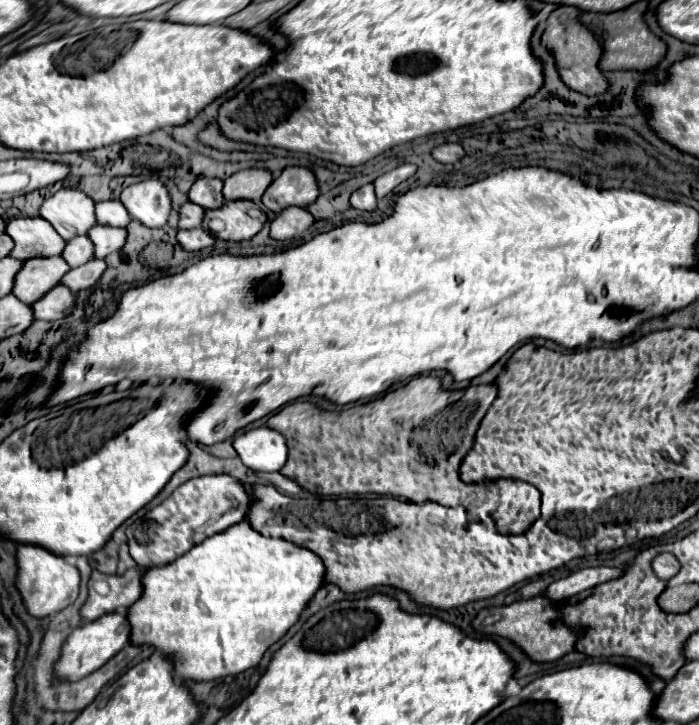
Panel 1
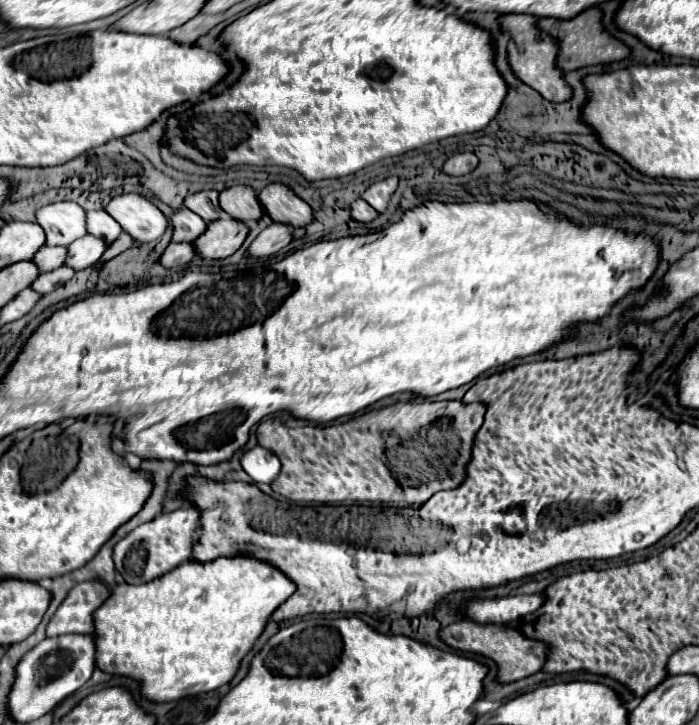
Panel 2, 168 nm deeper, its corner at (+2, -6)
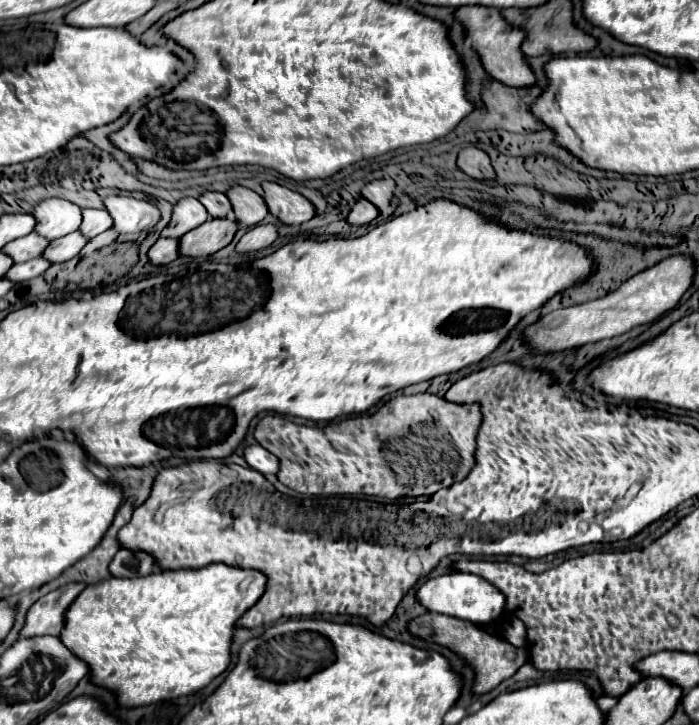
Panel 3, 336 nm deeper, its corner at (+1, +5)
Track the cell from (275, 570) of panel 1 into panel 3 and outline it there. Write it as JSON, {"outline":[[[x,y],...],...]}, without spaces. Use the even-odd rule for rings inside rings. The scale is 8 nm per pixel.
{"outline":[[[221,562],[207,564],[207,566],[197,568],[197,570],[157,570],[151,576],[143,576],[143,578],[139,578],[139,576],[137,578],[107,578],[107,580],[101,580],[97,584],[87,586],[77,596],[77,600],[71,604],[71,608],[67,610],[67,624],[65,624],[65,630],[61,632],[61,640],[67,648],[71,648],[79,658],[83,658],[89,664],[91,680],[95,684],[111,688],[117,692],[117,700],[121,706],[147,706],[147,704],[155,704],[161,700],[171,700],[171,698],[185,696],[185,694],[191,694],[191,692],[205,688],[213,678],[217,678],[221,672],[227,670],[229,660],[231,660],[229,648],[231,648],[231,640],[233,640],[237,622],[263,596],[265,588],[267,588],[267,576],[263,572],[243,570],[243,568],[227,566]]]}

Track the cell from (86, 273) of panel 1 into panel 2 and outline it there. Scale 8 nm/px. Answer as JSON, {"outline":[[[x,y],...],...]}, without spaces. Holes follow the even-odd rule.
{"outline":[[[58,267],[54,271],[48,271],[48,273],[40,273],[34,283],[30,283],[30,289],[38,291],[38,293],[50,293],[54,291],[60,283],[68,281],[70,277],[74,275],[74,271],[70,271],[68,267]]]}

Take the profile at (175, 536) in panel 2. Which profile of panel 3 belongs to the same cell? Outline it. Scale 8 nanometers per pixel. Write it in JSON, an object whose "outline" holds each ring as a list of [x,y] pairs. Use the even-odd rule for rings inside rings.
{"outline":[[[121,548],[111,566],[109,566],[111,574],[113,576],[125,576],[125,578],[133,578],[133,576],[147,576],[147,574],[153,574],[157,572],[157,562],[155,562],[155,556],[149,554],[149,552],[143,552],[143,550],[137,550],[137,552],[131,552],[127,548]]]}

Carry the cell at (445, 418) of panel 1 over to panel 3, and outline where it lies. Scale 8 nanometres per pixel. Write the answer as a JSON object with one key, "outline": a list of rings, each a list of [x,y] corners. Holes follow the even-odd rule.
{"outline":[[[435,394],[397,396],[377,412],[359,414],[327,426],[293,424],[281,416],[267,414],[255,428],[255,440],[273,452],[279,462],[279,480],[300,494],[311,497],[373,495],[395,500],[399,496],[431,496],[439,488],[461,482],[475,464],[475,436],[481,426],[479,404],[451,404]]]}

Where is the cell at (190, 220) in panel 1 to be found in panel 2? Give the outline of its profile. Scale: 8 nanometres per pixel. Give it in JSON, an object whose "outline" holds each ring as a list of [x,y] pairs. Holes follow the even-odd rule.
{"outline":[[[182,207],[172,215],[172,225],[174,225],[174,233],[172,233],[172,241],[186,241],[192,243],[196,237],[200,237],[206,231],[206,223],[204,219],[198,219],[198,215],[194,215],[190,209]]]}

